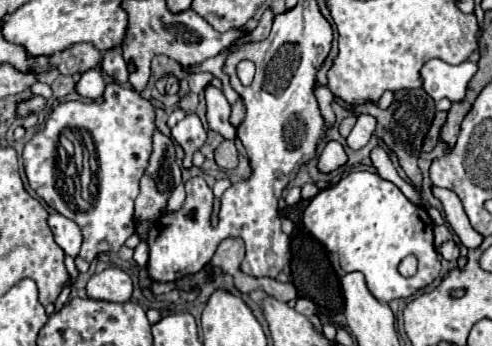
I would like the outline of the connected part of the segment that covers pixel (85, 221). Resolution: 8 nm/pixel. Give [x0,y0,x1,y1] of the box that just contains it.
[23,83,155,261]

